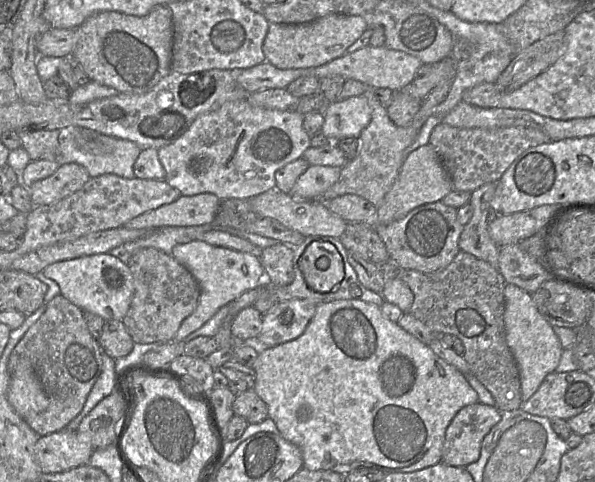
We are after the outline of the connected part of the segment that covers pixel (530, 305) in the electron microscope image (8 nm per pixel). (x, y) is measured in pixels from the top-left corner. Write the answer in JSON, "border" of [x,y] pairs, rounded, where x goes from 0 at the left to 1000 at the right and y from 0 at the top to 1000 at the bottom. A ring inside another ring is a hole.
{"border":[[[852,587],[847,614],[850,710],[872,761],[876,826],[881,834],[901,813],[914,784],[933,770],[946,732],[946,720],[929,676],[904,645],[891,608]]]}

